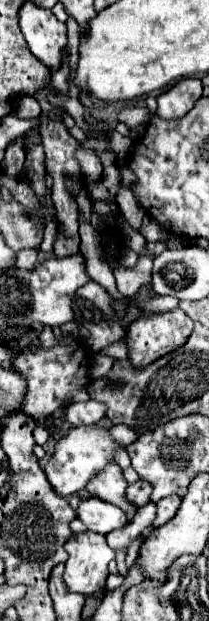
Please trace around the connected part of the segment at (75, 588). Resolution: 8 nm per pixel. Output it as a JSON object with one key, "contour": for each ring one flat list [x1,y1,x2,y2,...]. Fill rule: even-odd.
{"contour":[[88,530,74,534,64,548,70,554,64,570,68,590,82,596,104,592,108,562,114,558,114,550,106,544,106,538]]}

